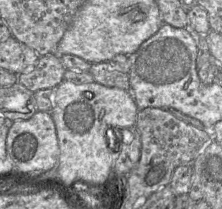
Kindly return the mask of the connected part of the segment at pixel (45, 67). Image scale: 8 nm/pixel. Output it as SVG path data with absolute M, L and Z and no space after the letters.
M48 54L39 58L29 71L18 75L18 83L35 93L42 89L55 89L64 80L66 68L58 54Z

